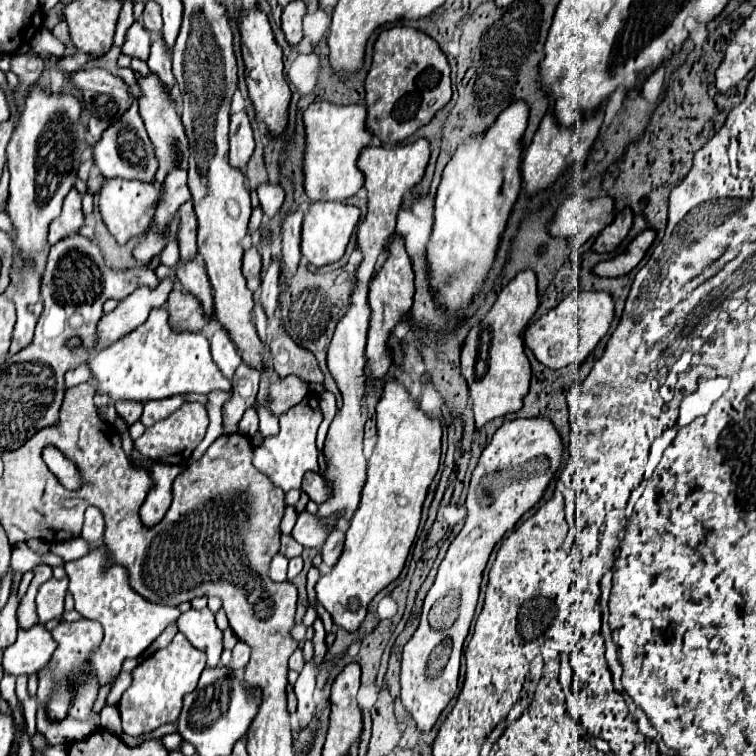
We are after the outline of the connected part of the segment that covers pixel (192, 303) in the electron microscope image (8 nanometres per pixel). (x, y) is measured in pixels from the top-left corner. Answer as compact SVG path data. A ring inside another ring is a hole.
M174 286L174 290L168 296L166 302L168 310L168 322L174 332L196 332L200 330L208 320L202 316L200 302L180 286Z

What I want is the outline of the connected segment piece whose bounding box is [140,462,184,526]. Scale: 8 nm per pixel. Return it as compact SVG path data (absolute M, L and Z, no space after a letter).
M154 462L148 468L152 486L150 486L148 496L140 510L144 526L154 526L156 522L160 522L164 518L164 514L168 512L170 502L172 502L172 482L182 470L184 470L184 466L162 464L162 462Z

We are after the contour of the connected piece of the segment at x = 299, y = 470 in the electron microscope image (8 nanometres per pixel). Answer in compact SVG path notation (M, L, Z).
M314 398L314 408L306 402L292 406L288 412L280 416L280 432L276 436L264 438L262 446L256 448L254 466L266 474L274 486L282 488L284 492L302 486L302 476L308 470L318 470L318 448L316 448L316 432L322 422L320 406Z

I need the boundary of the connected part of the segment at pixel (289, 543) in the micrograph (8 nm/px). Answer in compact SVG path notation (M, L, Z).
M282 536L282 548L280 552L286 556L286 558L294 558L294 556L300 556L304 550L304 546L300 542L296 542L292 536Z

